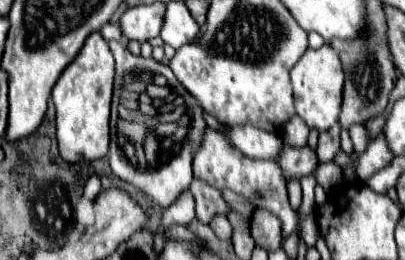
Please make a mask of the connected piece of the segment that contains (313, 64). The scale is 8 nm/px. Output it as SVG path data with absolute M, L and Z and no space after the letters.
M324 44L316 50L308 48L304 56L292 68L290 78L294 86L296 114L304 118L306 124L310 128L316 128L318 132L332 128L338 122L338 114L342 106L342 92L344 92L344 70L342 70L338 52L330 44Z

